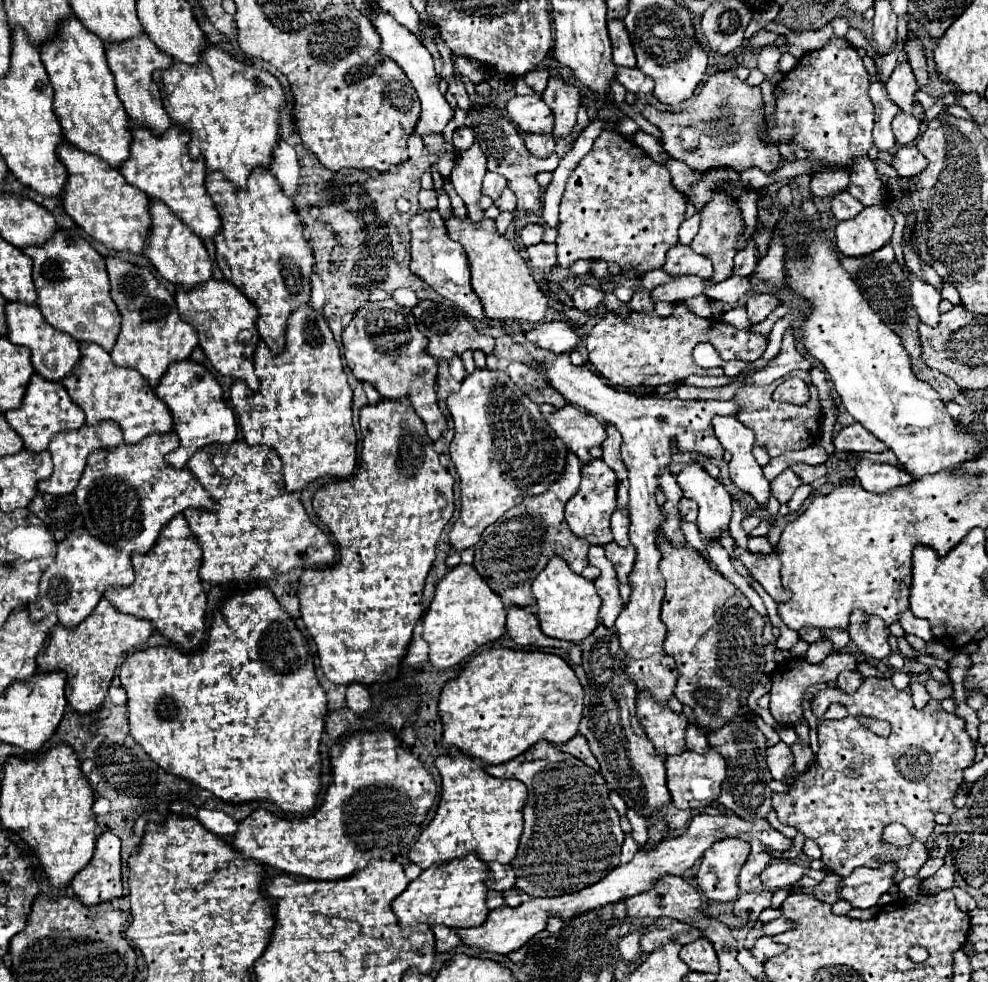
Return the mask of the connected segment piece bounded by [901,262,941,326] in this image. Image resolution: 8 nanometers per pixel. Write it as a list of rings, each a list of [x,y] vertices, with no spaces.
[[[901,262],[901,268],[909,282],[909,298],[913,302],[913,308],[917,310],[919,318],[925,324],[935,326],[935,322],[939,322],[939,302],[941,302],[939,290],[927,282],[923,282],[921,278],[917,278],[905,262]]]

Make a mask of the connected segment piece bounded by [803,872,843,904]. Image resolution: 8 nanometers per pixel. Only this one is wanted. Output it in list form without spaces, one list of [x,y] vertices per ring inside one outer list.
[[[827,874],[825,876],[825,880],[821,882],[821,884],[817,884],[817,888],[815,890],[809,890],[809,888],[805,888],[803,892],[809,892],[809,894],[813,894],[815,898],[819,898],[819,900],[823,900],[823,902],[827,902],[827,904],[835,904],[837,900],[839,900],[839,888],[841,888],[841,876],[837,876],[837,874]]]

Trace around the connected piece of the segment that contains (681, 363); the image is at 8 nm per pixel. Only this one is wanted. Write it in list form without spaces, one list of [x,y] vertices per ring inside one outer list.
[[[673,302],[671,316],[657,316],[655,312],[629,312],[625,318],[607,312],[605,318],[593,326],[587,336],[587,356],[591,366],[615,386],[637,388],[637,386],[661,386],[673,380],[683,380],[689,374],[717,376],[719,368],[699,368],[691,360],[691,350],[699,342],[713,344],[725,361],[745,360],[753,362],[761,358],[767,348],[767,338],[753,332],[751,328],[737,330],[715,318],[701,318],[693,314],[685,302]]]

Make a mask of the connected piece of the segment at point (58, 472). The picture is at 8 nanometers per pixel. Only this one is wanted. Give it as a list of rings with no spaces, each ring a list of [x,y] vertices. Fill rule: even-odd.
[[[99,422],[99,426],[87,426],[85,424],[79,430],[57,434],[49,444],[49,452],[53,456],[55,470],[53,470],[49,480],[43,480],[37,484],[39,492],[47,492],[47,494],[55,494],[55,496],[71,494],[75,490],[79,478],[81,478],[87,456],[95,450],[111,450],[111,448],[119,446],[121,442],[123,442],[123,434],[119,434],[119,426],[115,426],[115,422]]]

